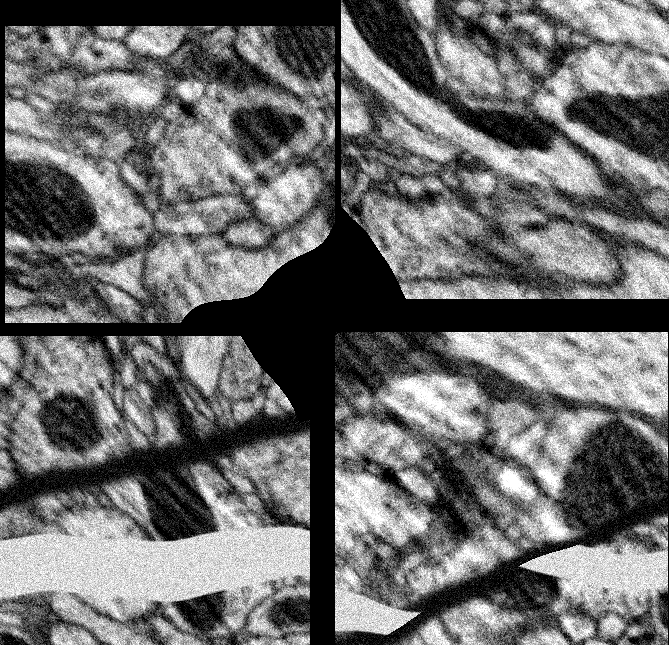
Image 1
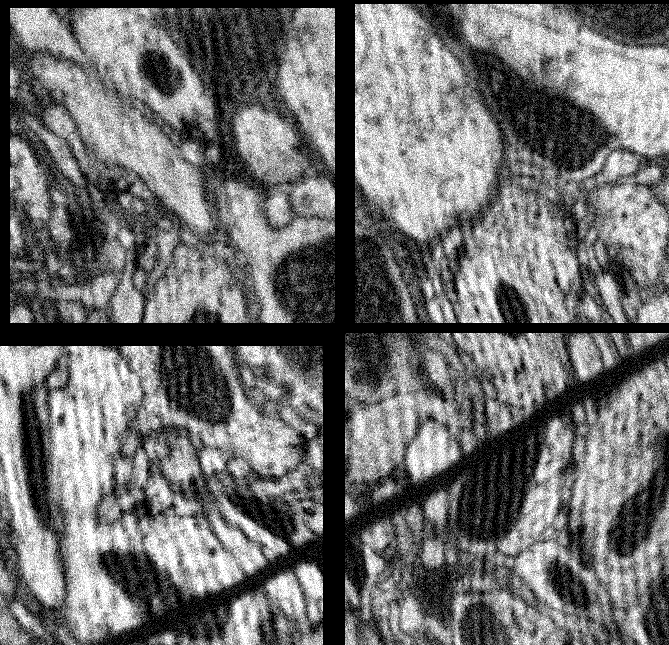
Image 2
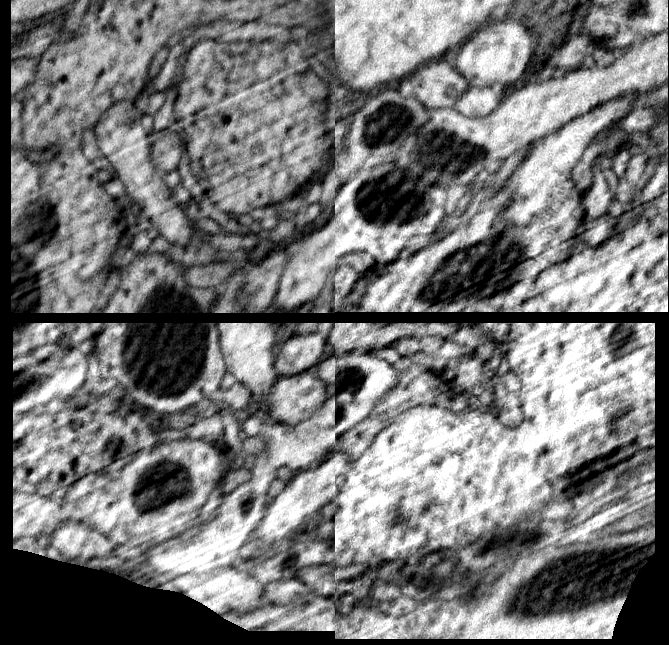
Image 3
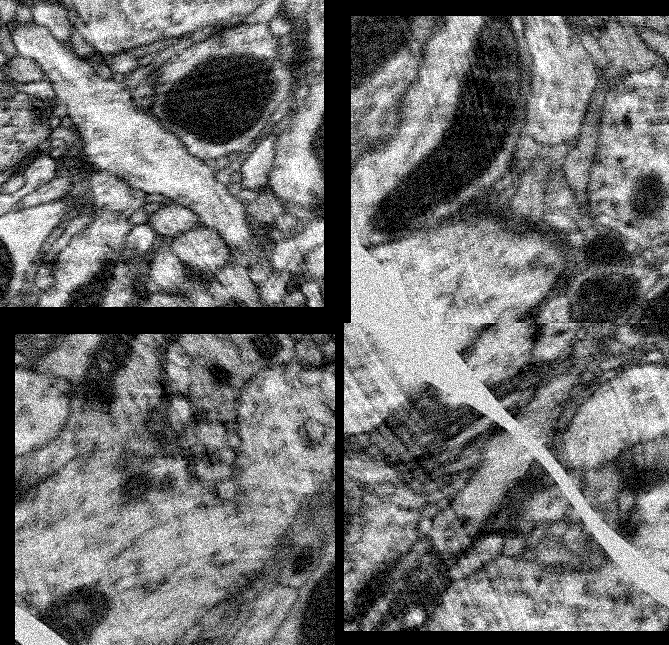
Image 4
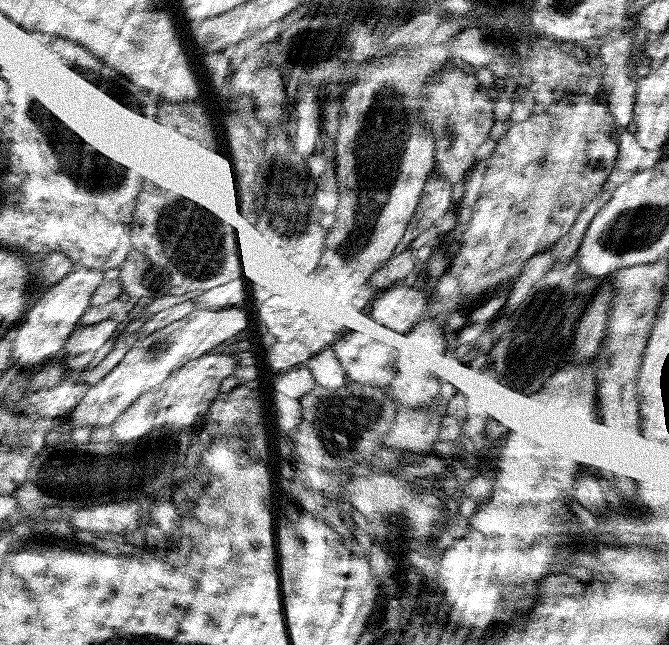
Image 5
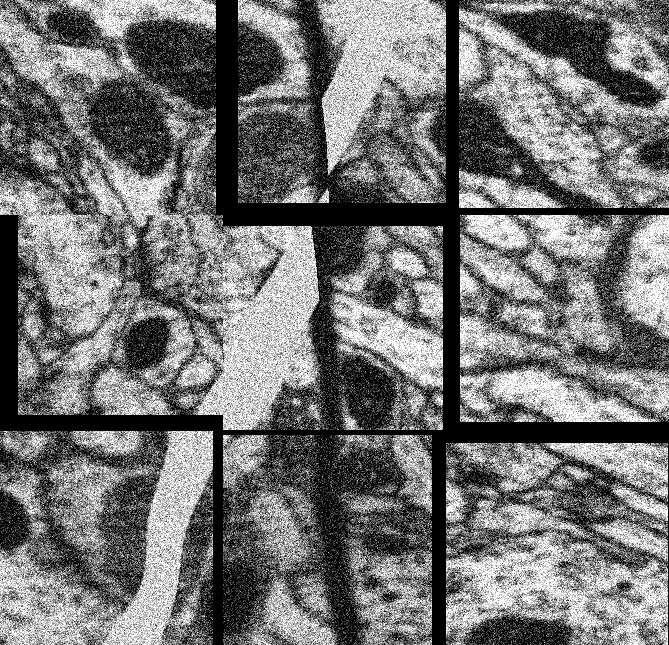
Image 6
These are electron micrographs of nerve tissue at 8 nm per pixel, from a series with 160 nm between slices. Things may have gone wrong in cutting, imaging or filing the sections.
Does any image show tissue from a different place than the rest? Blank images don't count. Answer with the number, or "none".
none

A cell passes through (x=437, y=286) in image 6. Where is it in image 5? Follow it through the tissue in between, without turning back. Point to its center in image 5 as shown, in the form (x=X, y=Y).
(x=85, y=339)

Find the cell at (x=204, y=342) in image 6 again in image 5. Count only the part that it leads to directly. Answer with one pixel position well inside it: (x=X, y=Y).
(x=297, y=380)

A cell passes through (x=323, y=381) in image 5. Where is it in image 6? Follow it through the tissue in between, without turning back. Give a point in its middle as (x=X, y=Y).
(x=199, y=374)

